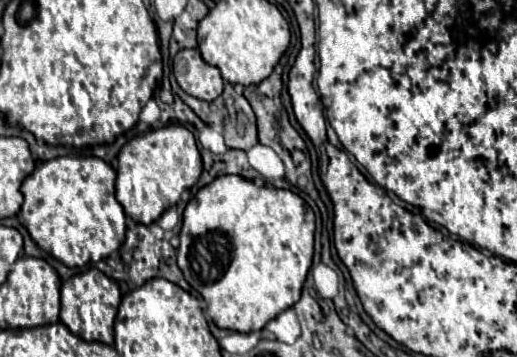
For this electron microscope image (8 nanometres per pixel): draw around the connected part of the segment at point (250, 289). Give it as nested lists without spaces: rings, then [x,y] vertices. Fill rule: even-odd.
[[[225,174],[225,176],[217,176],[211,184],[203,186],[195,198],[187,204],[185,212],[183,212],[183,224],[181,224],[181,244],[177,248],[177,264],[183,270],[185,280],[203,296],[205,306],[209,316],[213,318],[213,322],[219,328],[227,328],[227,330],[237,330],[237,332],[259,332],[269,320],[273,320],[277,314],[281,314],[283,310],[291,308],[299,296],[301,296],[301,288],[305,284],[307,272],[311,268],[313,262],[313,234],[315,234],[315,214],[309,208],[309,204],[295,192],[291,190],[283,190],[283,188],[273,188],[273,186],[257,186],[253,180],[241,178],[237,174]]]

